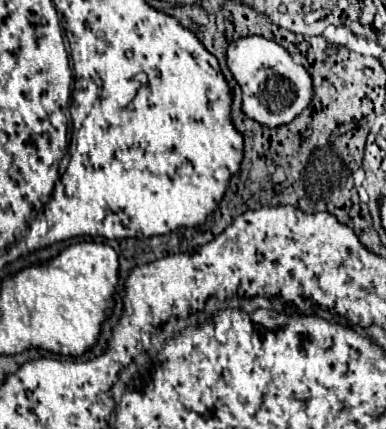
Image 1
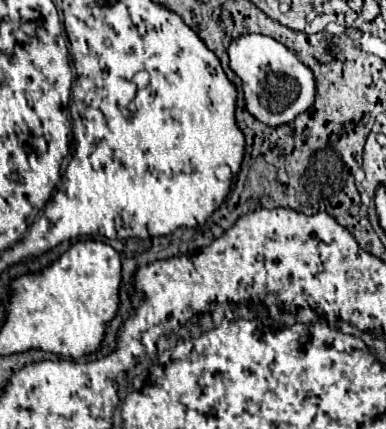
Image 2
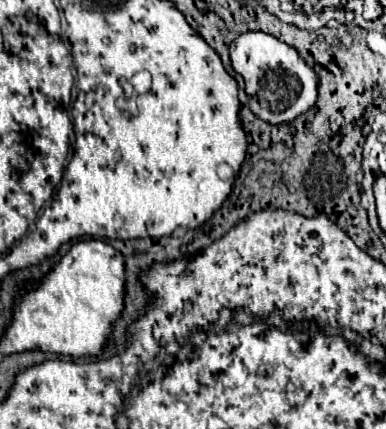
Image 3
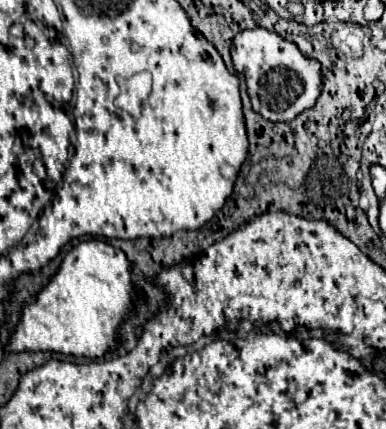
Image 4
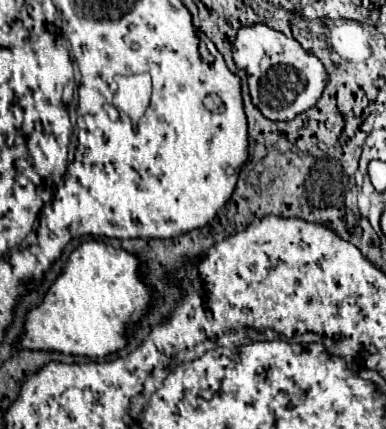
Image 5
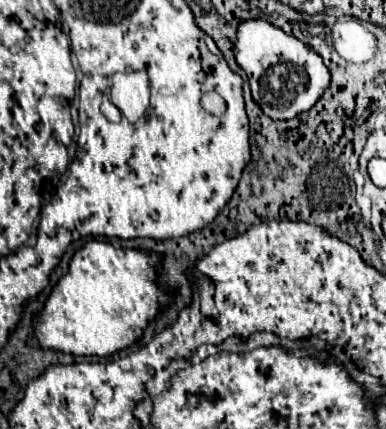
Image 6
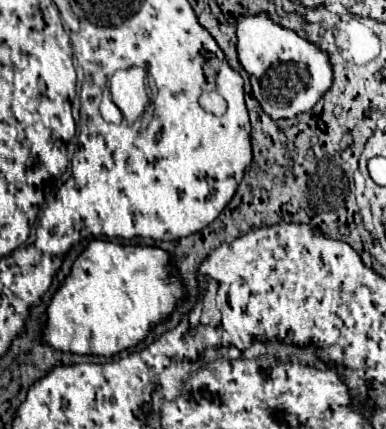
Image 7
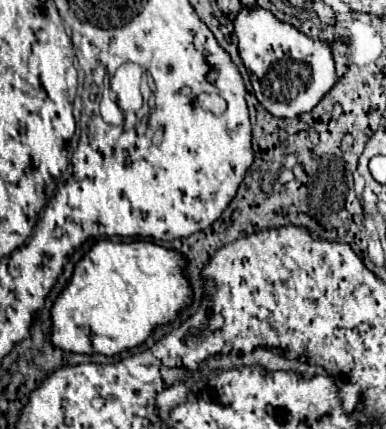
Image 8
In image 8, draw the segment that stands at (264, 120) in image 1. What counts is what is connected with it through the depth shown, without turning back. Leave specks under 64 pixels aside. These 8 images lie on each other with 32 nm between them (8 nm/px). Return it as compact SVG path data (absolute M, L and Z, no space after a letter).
M244 6L234 20L234 32L238 36L238 50L250 72L256 98L272 116L294 118L310 112L338 82L332 42L306 36L292 24L278 20L270 10Z

